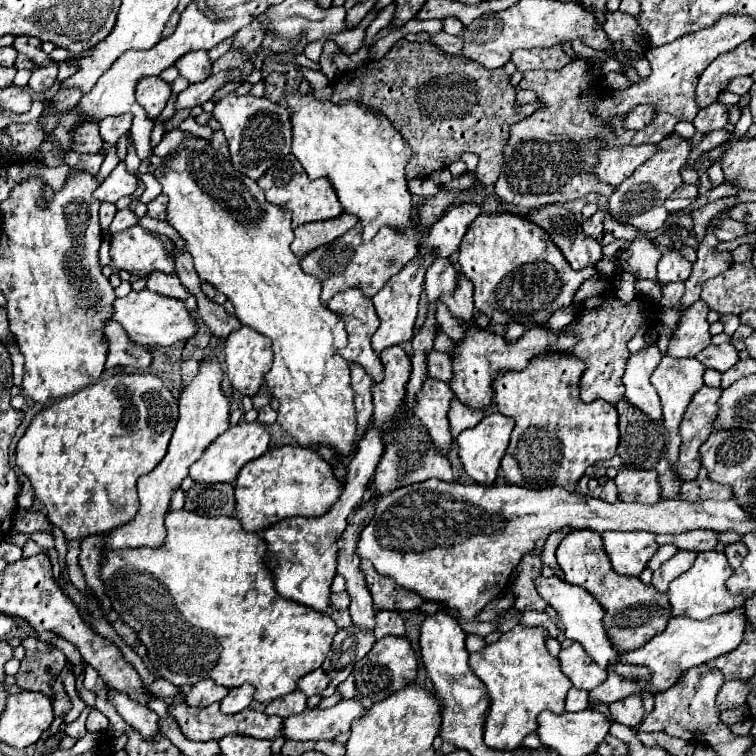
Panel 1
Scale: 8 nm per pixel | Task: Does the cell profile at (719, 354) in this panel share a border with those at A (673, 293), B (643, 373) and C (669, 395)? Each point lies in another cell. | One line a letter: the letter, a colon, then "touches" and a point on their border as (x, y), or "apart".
A: apart
B: apart
C: touches (701, 362)

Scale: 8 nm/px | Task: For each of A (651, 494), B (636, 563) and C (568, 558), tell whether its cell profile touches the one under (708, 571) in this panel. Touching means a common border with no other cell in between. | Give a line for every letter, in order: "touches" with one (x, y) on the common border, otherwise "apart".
A: apart
B: apart
C: touches (669, 604)

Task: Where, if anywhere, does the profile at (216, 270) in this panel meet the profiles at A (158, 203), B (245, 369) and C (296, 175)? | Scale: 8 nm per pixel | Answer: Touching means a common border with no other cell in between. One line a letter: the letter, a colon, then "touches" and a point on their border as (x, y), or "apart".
A: touches (166, 205)
B: touches (269, 345)
C: touches (276, 203)

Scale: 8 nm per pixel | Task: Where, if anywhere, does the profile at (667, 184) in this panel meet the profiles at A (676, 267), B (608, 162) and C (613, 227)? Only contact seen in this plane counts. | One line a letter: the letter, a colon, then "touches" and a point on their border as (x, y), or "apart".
A: apart
B: touches (639, 165)
C: touches (616, 218)

